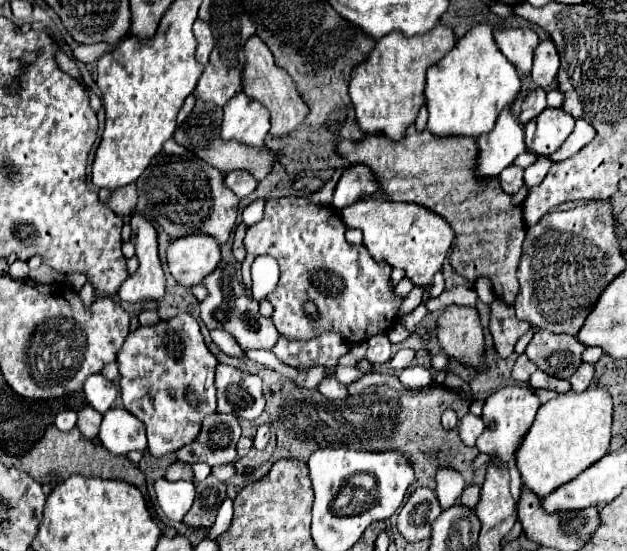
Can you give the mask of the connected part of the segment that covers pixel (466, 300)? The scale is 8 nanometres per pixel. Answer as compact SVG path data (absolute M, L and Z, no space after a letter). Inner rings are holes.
M458 286L458 288L452 288L452 290L444 290L438 298L424 300L425 306L428 306L428 310L442 310L446 308L448 304L458 304L458 306L472 306L476 308L478 304L478 296L472 288L466 288L466 286Z

